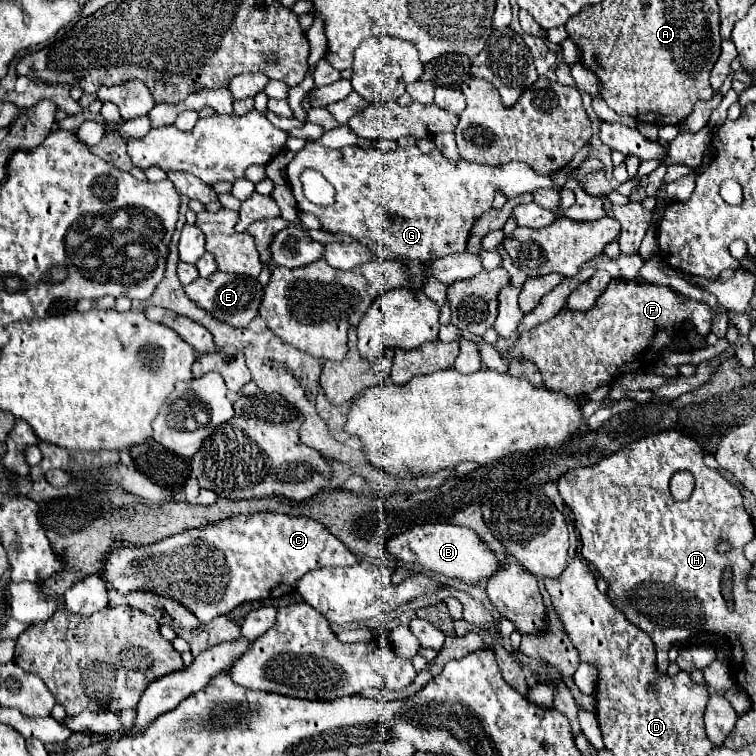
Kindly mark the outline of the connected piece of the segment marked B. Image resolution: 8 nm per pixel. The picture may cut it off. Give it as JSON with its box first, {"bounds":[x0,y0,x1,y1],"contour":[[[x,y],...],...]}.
{"bounds":[388,523,502,585],"contour":[[[426,523],[426,525],[418,525],[418,527],[412,527],[410,531],[406,533],[400,533],[396,537],[392,537],[388,541],[388,549],[390,553],[400,559],[400,561],[406,561],[406,563],[420,563],[424,565],[426,569],[434,571],[434,573],[442,573],[450,579],[458,579],[462,583],[468,583],[468,585],[478,585],[480,581],[488,581],[502,565],[502,561],[496,557],[496,553],[476,535],[476,531],[468,529],[468,527],[458,527],[458,525],[450,525],[450,523]]]}

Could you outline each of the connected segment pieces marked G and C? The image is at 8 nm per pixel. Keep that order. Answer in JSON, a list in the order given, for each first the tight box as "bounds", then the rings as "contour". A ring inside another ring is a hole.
[{"bounds":[286,143,554,263],"contour":[[[306,143],[286,167],[286,175],[298,209],[320,217],[326,231],[342,231],[372,251],[386,251],[394,257],[422,263],[464,251],[474,221],[492,209],[496,191],[522,195],[542,187],[554,187],[552,177],[538,175],[524,163],[508,163],[502,167],[488,167],[466,159],[452,163],[442,151],[422,153],[416,145],[382,151],[362,147],[326,149],[318,143]],[[308,167],[318,169],[334,185],[336,203],[320,207],[304,197],[300,173]]]},{"bounds":[102,513,356,623],"contour":[[[256,513],[230,517],[218,525],[206,525],[202,529],[190,529],[146,547],[126,549],[118,543],[118,547],[108,555],[108,561],[102,567],[102,579],[120,593],[128,593],[134,589],[152,589],[170,595],[176,601],[184,603],[202,623],[208,623],[218,615],[230,613],[234,607],[246,601],[278,599],[286,593],[292,593],[296,581],[312,569],[356,565],[356,561],[356,555],[314,519],[282,513]]]}]

